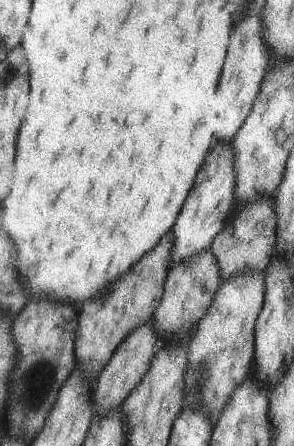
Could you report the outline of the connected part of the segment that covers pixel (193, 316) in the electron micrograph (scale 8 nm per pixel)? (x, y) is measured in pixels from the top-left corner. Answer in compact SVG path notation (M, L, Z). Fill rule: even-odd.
M210 249L200 251L192 258L169 267L164 279L161 301L150 321L159 343L175 342L178 338L185 340L192 336L196 323L210 307L213 294L221 282L218 273L219 268Z

